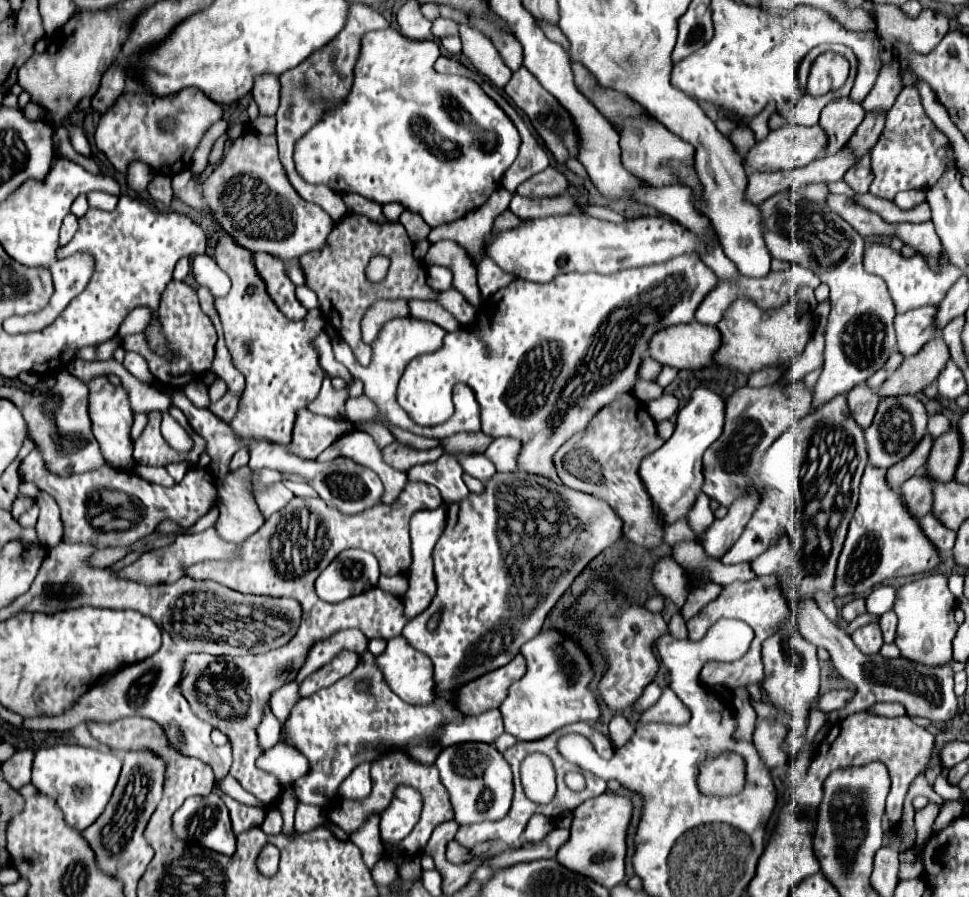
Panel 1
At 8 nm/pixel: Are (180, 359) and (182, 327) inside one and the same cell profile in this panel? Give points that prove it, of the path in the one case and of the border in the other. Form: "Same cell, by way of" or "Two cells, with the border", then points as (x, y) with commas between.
Same cell, by way of (183, 343)

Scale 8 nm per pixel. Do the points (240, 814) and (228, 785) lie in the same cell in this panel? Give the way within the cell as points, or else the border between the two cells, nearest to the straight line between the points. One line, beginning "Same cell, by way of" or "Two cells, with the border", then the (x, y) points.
Two cells, with the border (222, 794), (232, 797), (234, 800), (239, 801), (239, 803), (244, 803), (250, 806), (257, 806), (265, 811)

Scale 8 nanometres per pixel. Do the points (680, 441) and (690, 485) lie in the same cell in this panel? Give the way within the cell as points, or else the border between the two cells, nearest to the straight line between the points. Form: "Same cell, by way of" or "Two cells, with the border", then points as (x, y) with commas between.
Same cell, by way of (683, 463)

